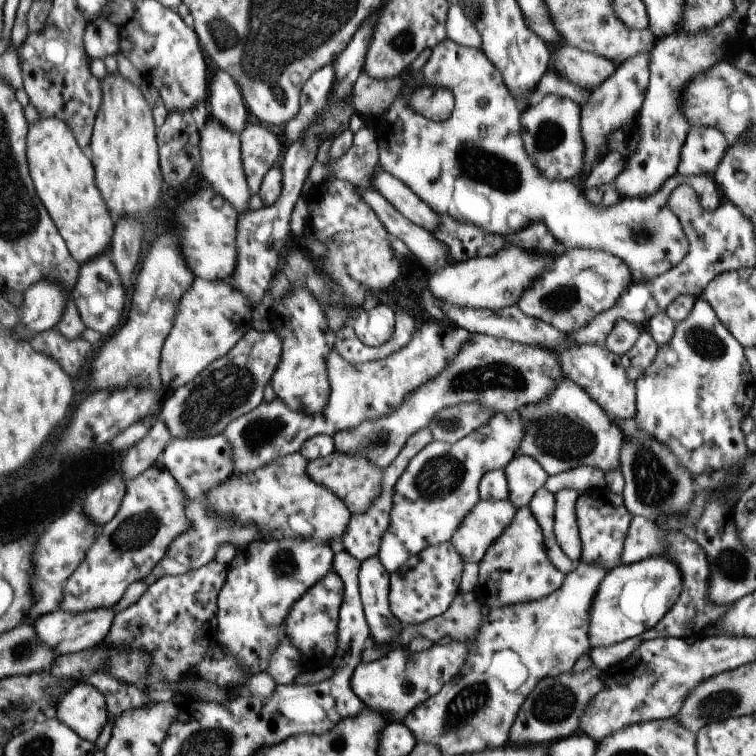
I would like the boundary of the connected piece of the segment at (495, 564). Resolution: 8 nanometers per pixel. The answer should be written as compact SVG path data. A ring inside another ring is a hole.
M528 506L515 510L513 520L509 522L509 526L505 526L496 541L485 550L483 558L478 562L478 567L479 580L487 582L485 584L487 593L481 591L480 586L475 587L474 593L478 604L487 608L539 600L557 590L564 577L564 574L549 562L545 554L541 530Z

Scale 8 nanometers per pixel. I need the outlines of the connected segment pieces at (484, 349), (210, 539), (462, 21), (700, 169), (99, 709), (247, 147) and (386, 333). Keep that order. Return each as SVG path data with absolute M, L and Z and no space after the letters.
M473 333L451 364L439 372L433 380L421 384L409 392L397 410L379 420L363 420L355 428L336 432L332 436L335 451L343 454L363 454L367 462L384 469L405 444L411 434L425 428L433 414L461 402L479 402L483 408L493 413L519 411L528 404L541 402L555 384L563 378L561 366L553 350L545 350L533 344L519 344L507 339L491 338L481 333Z
M218 434L203 438L174 438L160 453L159 460L171 473L175 482L181 488L185 496L185 516L189 520L189 530L179 534L165 550L163 558L153 570L141 580L143 584L153 584L155 580L164 576L182 575L190 570L195 570L213 560L215 550L223 544L231 544L234 547L248 545L253 539L260 536L255 526L236 526L236 524L225 524L217 515L207 510L205 494L213 485L221 484L233 473L233 462L231 462L231 448L225 440L225 436Z
M448 4L447 22L445 22L446 38L453 40L459 46L481 48L479 33L474 23L463 14L462 8Z
M690 126L679 152L676 174L704 174L711 177L727 148L729 144L725 136L716 128Z
M81 681L64 692L51 714L79 738L94 743L107 719L106 709L104 695Z
M252 119L248 120L240 132L241 166L245 173L245 182L249 194L259 192L265 173L279 158L281 141L278 136Z
M378 304L369 310L359 308L354 319L352 331L365 346L383 344L393 334L394 314L387 305Z

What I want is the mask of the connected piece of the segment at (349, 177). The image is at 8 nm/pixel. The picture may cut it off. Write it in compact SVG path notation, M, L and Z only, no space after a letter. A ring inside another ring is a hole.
M371 130L366 132L355 132L353 134L353 144L349 150L335 158L329 160L329 145L331 140L337 136L329 136L320 142L316 152L315 162L309 167L307 178L312 185L319 184L323 180L344 180L350 182L357 188L372 188L371 176L373 176L373 168L378 164L378 147L375 138L371 136Z

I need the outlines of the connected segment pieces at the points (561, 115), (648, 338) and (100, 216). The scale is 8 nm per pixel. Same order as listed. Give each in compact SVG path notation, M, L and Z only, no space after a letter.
M553 94L534 100L520 112L521 142L533 166L547 180L569 180L581 174L583 167L583 140L580 133L580 106L569 98Z
M641 329L635 344L620 356L620 365L625 371L627 380L637 380L637 377L653 362L658 345L653 337Z
M39 118L28 125L25 154L35 194L63 238L71 258L82 265L108 250L114 219L95 186L91 161L77 146L69 126L59 118Z

